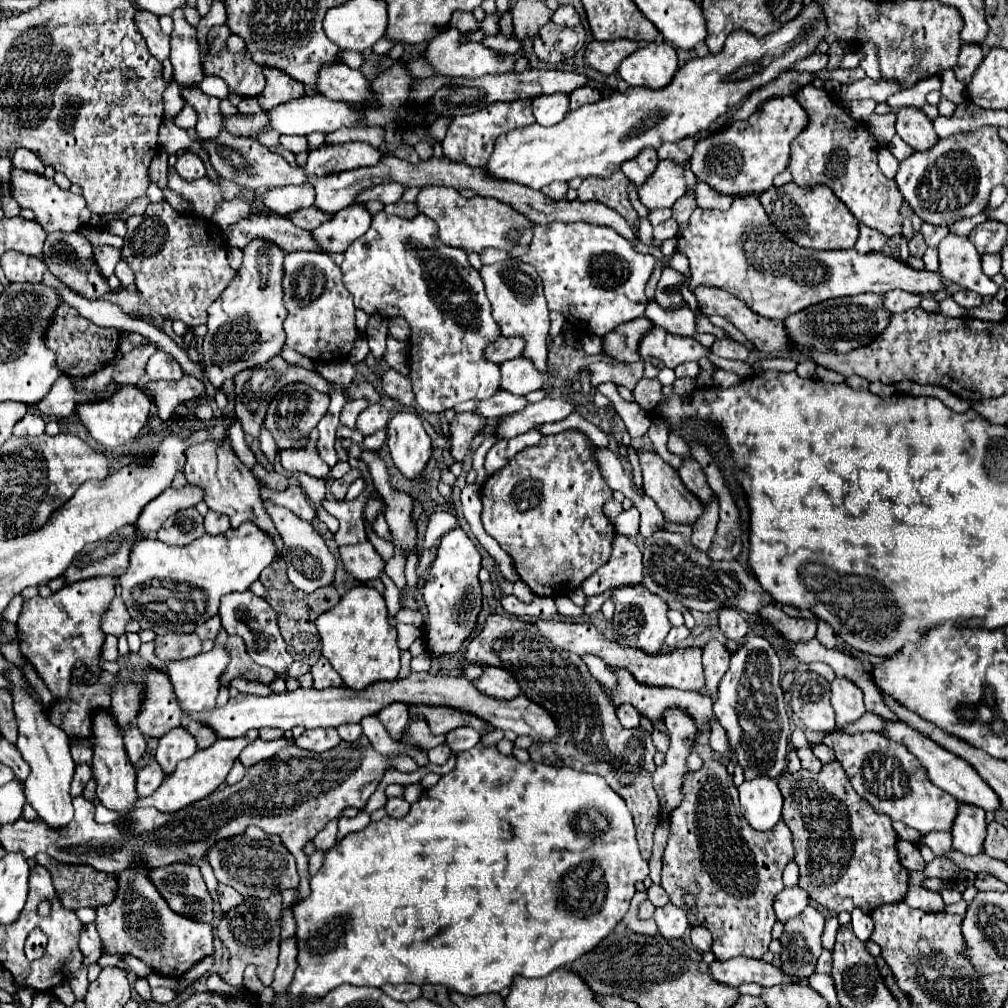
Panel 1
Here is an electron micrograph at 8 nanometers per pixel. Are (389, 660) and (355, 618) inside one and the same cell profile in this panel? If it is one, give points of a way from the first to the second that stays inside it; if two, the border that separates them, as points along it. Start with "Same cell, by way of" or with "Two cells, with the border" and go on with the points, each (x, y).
Same cell, by way of (378, 640)

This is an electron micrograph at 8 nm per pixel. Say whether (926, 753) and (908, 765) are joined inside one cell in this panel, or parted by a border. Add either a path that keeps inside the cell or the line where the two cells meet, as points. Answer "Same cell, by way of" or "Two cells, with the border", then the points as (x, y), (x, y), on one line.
Two cells, with the border (881, 733), (883, 737), (887, 736), (890, 740), (903, 744), (926, 769), (928, 778), (938, 788), (951, 794), (959, 803)

